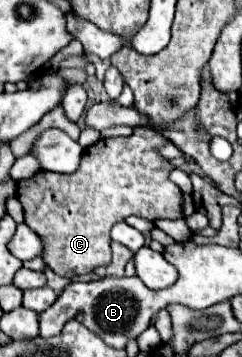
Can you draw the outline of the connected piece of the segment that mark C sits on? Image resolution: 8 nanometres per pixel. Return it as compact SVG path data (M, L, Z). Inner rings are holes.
M140 126L140 128L134 128L134 134L130 138L98 140L96 144L86 148L80 168L74 174L40 172L32 180L18 182L20 204L24 208L24 222L44 242L42 260L50 270L54 270L58 276L72 278L72 276L92 272L94 268L111 262L110 228L128 216L140 216L152 222L158 218L170 218L170 220L182 218L182 192L168 178L172 166L166 158L162 158L156 152L158 146L166 142L168 140L164 140L156 130L152 128L148 130L148 126Z

